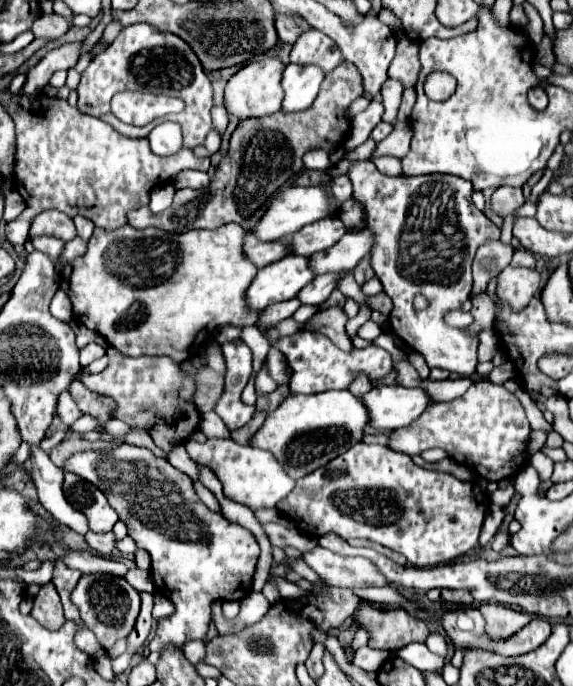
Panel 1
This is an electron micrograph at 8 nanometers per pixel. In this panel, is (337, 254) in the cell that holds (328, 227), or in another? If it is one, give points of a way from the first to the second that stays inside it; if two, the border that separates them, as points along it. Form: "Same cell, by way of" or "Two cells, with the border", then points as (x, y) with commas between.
Two cells, with the border (308, 258), (312, 253), (317, 253), (323, 251), (324, 249), (329, 249), (330, 247), (332, 247), (332, 245), (335, 245), (350, 229)

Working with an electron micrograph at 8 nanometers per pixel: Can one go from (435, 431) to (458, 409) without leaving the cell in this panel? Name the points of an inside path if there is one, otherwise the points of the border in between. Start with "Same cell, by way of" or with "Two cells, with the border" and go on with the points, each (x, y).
Same cell, by way of (458, 418)

